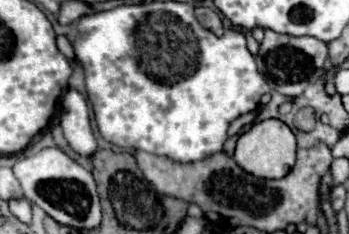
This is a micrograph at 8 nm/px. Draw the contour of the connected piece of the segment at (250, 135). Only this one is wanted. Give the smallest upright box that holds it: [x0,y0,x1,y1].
[234,120,296,178]

